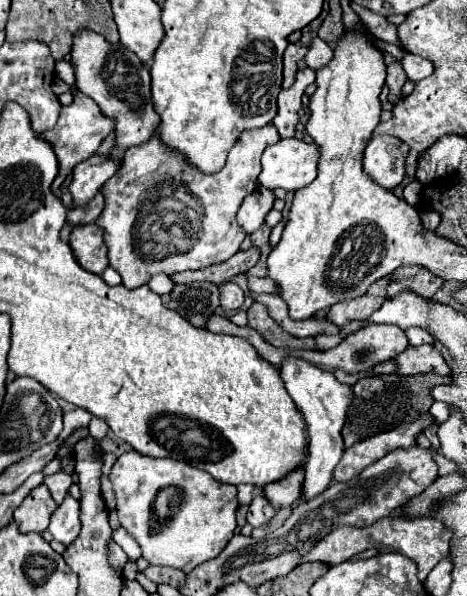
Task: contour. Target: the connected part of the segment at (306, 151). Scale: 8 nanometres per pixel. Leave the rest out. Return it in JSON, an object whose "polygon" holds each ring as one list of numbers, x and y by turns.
{"polygon":[[279,139,261,155,259,185,265,189,297,191,317,177,319,149,301,139]]}

